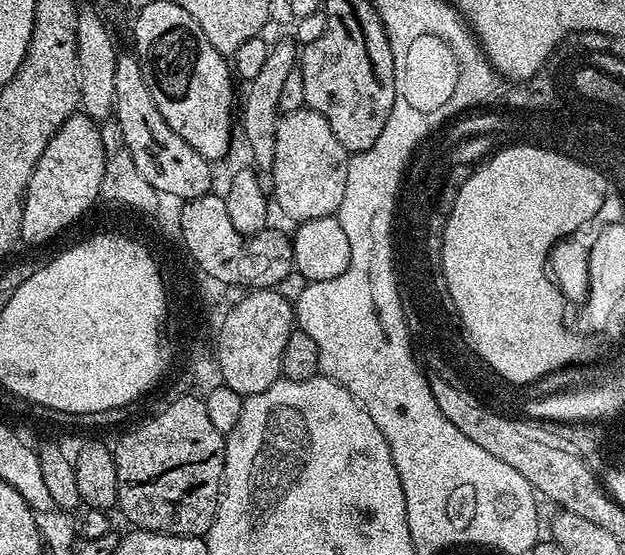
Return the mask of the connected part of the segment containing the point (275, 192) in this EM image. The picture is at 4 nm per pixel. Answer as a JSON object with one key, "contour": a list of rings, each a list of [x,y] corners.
{"contour":[[[301,108],[293,112],[293,114],[285,114],[280,121],[276,123],[276,143],[274,144],[274,164],[270,171],[272,177],[272,186],[270,182],[270,194],[274,199],[274,206],[281,210],[288,218],[293,218],[293,223],[299,224],[309,222],[315,218],[331,218],[337,213],[344,199],[346,192],[346,168],[348,167],[349,153],[342,148],[342,144],[338,144],[337,138],[334,137],[334,132],[330,132],[330,124],[326,124],[326,120],[322,120],[322,116],[318,116],[318,112]]]}

